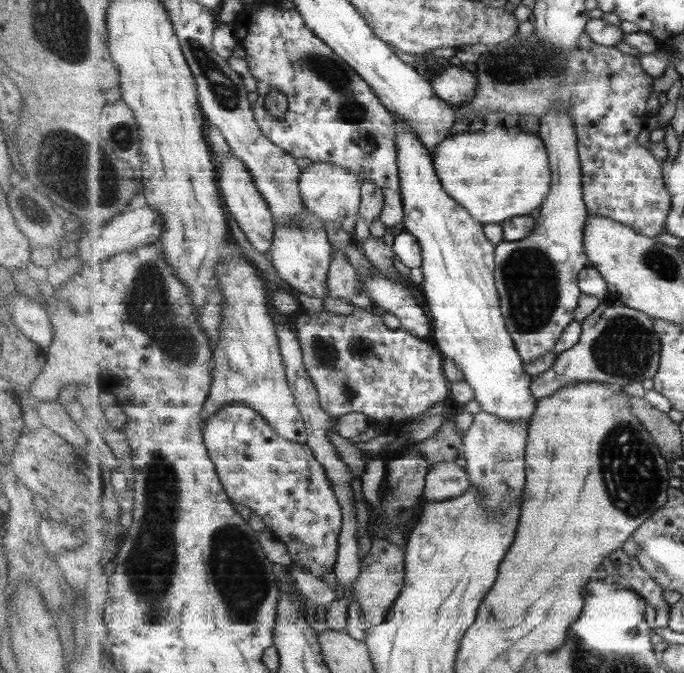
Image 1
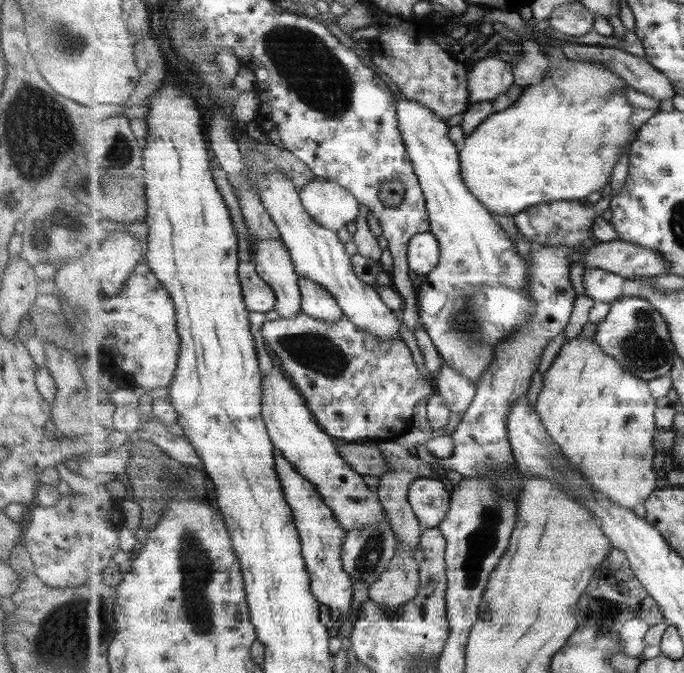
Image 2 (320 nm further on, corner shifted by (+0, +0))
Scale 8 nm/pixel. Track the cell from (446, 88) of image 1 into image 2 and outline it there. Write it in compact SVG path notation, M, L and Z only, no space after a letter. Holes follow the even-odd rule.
M497 55L479 60L468 75L471 105L494 101L516 83L514 67Z

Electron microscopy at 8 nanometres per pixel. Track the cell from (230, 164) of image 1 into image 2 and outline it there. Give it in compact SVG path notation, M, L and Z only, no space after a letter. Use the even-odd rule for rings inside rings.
M277 238L266 239L257 242L257 251L252 256L257 273L271 286L277 296L277 306L275 311L279 318L295 318L302 312L302 290L300 289L299 276L293 263L291 254L285 246L283 240Z

